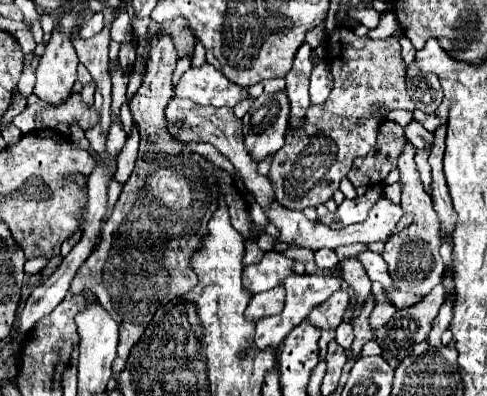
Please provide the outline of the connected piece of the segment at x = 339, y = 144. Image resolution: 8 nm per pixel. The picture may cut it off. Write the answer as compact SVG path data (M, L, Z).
M338 24L326 38L326 62L330 64L334 76L334 88L330 98L322 106L310 106L304 126L300 130L290 130L286 134L284 146L274 154L272 168L268 178L272 178L272 186L276 192L276 200L282 206L304 210L306 206L318 206L332 198L338 190L340 180L348 174L354 158L366 156L370 148L376 144L378 126L384 120L386 112L392 110L408 110L414 112L414 102L406 92L406 64L402 58L402 48L396 36L388 36L382 40L372 40L370 36L356 36L348 24Z

